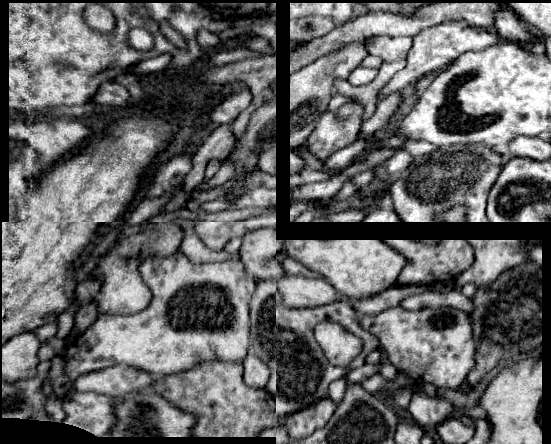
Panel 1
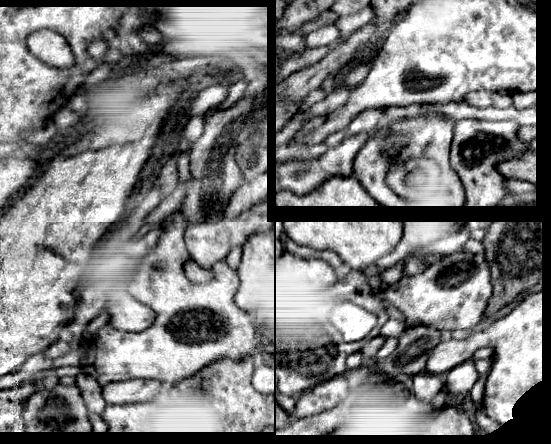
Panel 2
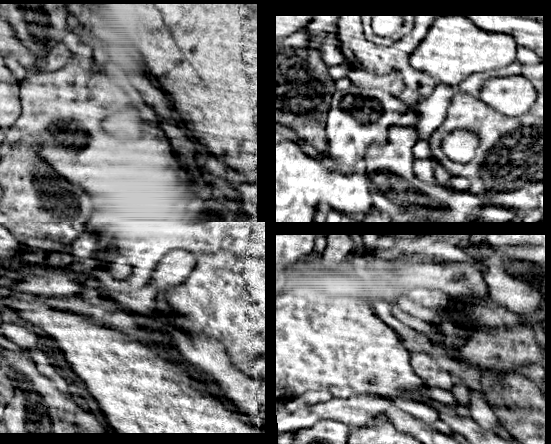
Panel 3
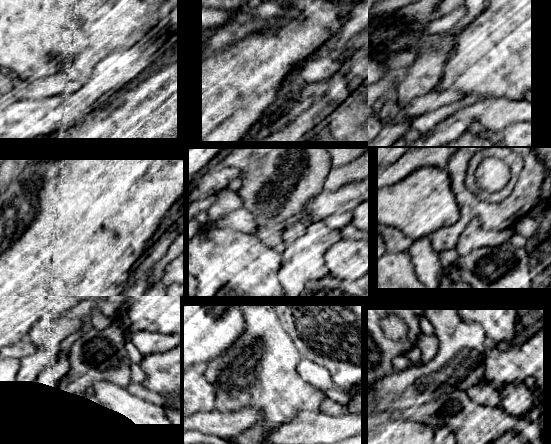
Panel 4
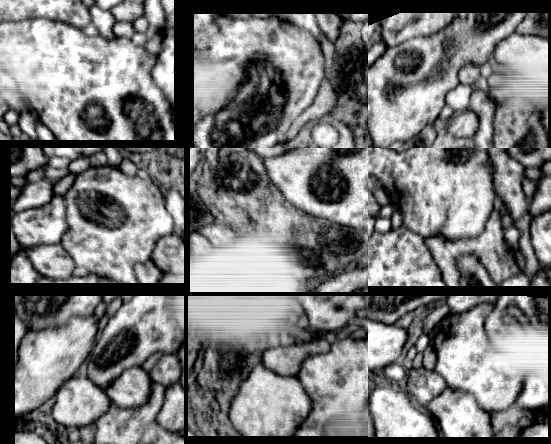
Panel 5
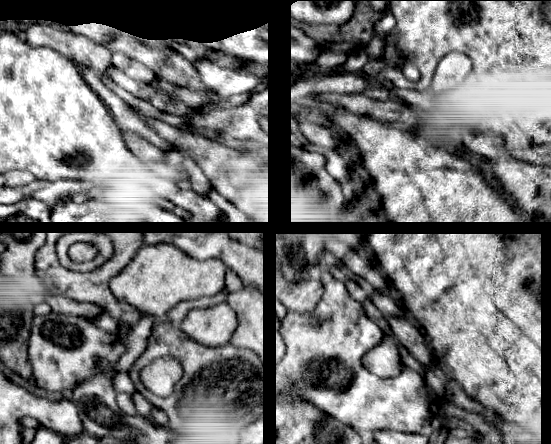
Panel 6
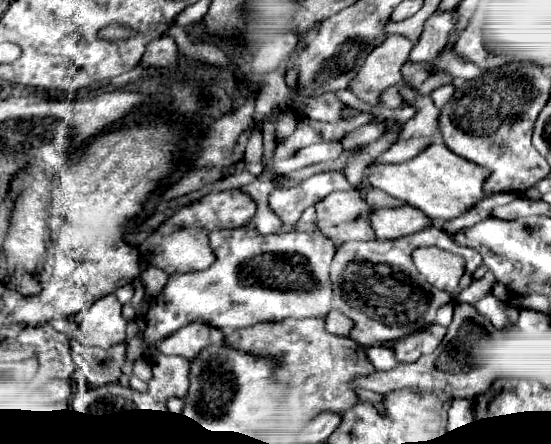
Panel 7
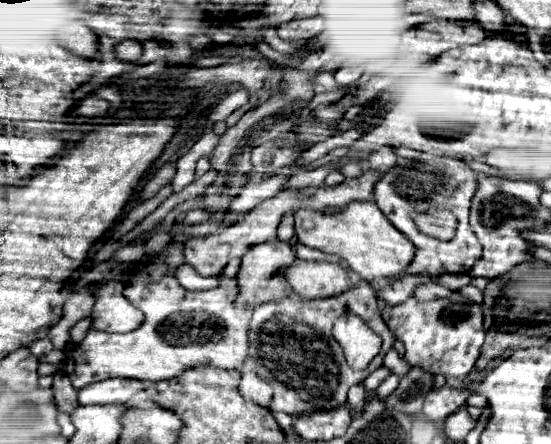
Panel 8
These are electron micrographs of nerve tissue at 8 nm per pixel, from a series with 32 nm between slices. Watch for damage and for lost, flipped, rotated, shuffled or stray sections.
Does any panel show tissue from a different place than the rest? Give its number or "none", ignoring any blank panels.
5

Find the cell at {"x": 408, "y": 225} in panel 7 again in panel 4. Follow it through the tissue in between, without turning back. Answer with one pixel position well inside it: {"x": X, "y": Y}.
{"x": 346, "y": 259}

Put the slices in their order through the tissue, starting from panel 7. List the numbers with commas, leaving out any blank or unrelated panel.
7, 1, 8, 2, 6, 3, 4

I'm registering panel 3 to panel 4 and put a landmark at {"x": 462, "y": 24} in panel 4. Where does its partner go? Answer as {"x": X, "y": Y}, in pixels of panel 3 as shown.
{"x": 391, "y": 324}

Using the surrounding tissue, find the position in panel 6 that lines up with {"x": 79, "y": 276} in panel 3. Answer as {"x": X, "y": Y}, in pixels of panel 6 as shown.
{"x": 374, "y": 77}

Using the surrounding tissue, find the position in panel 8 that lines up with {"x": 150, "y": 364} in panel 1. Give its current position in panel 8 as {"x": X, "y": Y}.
{"x": 145, "y": 373}

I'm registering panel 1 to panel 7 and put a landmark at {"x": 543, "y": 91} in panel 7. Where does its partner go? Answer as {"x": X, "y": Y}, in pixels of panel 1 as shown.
{"x": 497, "y": 165}

